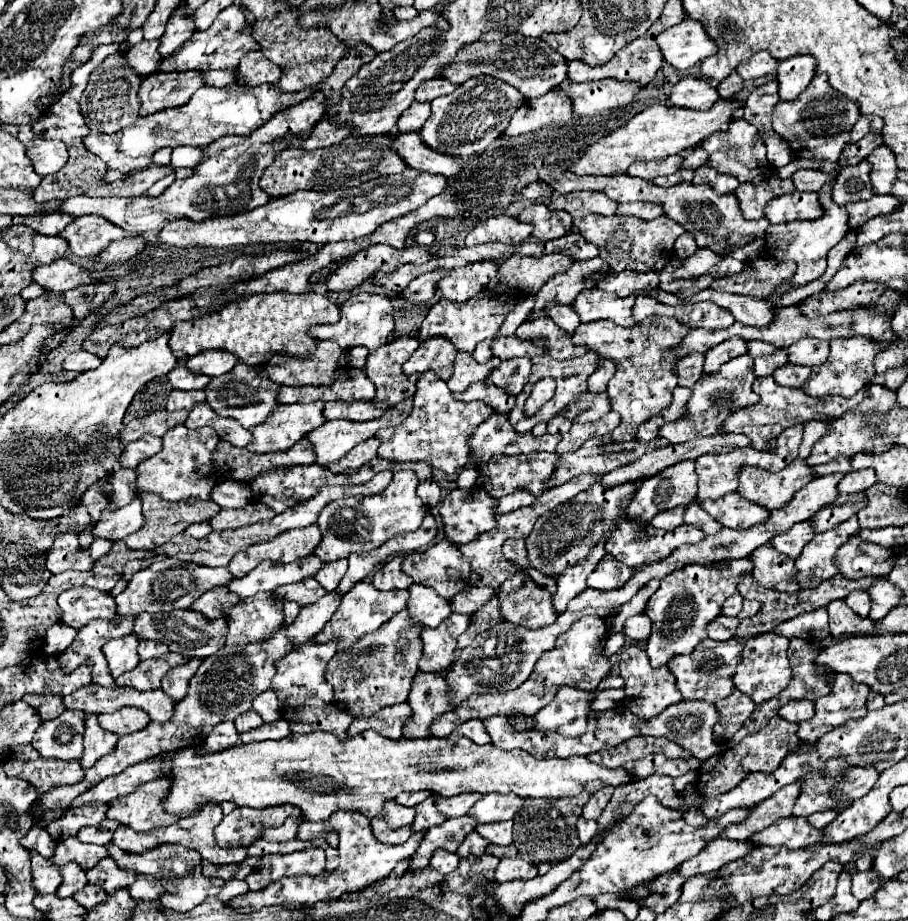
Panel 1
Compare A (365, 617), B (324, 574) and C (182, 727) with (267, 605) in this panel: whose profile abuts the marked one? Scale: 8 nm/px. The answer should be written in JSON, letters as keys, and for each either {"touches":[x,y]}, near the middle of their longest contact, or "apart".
{"A":"apart","B":"apart","C":{"touches":[254,642]}}

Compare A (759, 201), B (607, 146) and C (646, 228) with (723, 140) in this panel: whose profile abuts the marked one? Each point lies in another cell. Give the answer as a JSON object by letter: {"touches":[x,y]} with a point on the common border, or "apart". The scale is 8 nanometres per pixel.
{"A":{"touches":[758,175]},"B":{"touches":[718,131]},"C":"apart"}

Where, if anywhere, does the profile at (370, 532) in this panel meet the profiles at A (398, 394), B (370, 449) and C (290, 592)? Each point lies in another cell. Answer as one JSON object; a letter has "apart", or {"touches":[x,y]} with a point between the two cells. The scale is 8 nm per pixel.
{"A":"apart","B":"apart","C":"apart"}

